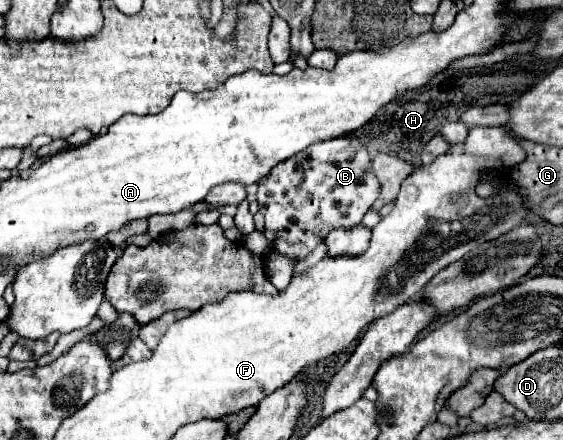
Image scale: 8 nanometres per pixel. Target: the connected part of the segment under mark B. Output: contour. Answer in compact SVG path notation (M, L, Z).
M341 136L337 140L325 140L325 144L313 144L305 152L299 152L297 156L291 156L289 160L283 160L273 168L267 180L259 184L257 190L257 202L259 212L265 216L265 236L271 242L273 250L277 250L281 256L287 256L291 260L305 260L333 228L353 228L357 226L365 212L371 208L371 204L379 196L379 182L371 172L371 158L367 150L353 138L353 136Z

